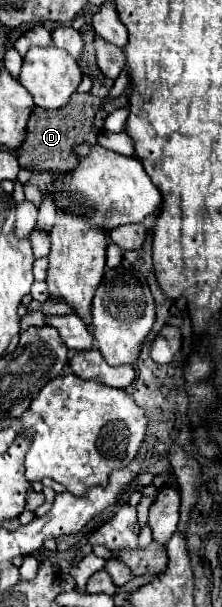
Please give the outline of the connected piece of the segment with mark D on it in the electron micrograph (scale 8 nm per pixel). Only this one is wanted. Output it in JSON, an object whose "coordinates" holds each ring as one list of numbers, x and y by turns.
{"coordinates":[[74,93,70,103,50,111,50,109,34,109,32,119,26,129,26,141,16,151,16,157,22,167,30,167,34,171,50,169,50,171,72,171,78,165,78,155,74,153,74,145,96,145,96,113,100,113,104,99,92,93]]}

